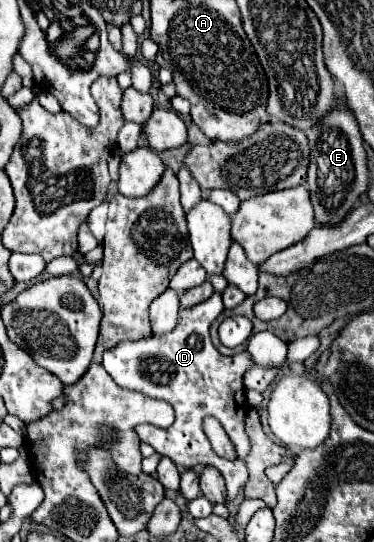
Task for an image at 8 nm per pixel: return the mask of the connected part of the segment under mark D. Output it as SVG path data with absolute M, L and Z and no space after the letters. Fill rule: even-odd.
M214 293L208 301L194 305L190 309L180 311L178 327L166 335L152 335L140 341L124 341L114 349L104 351L104 369L108 375L126 389L142 391L144 395L152 395L156 399L166 399L174 411L176 421L168 429L158 429L154 425L138 425L136 433L142 443L148 443L156 449L156 453L170 457L176 465L214 465L226 479L226 505L230 505L238 493L244 489L248 481L246 457L250 451L250 439L244 431L244 417L248 411L246 389L244 389L244 373L252 367L250 355L244 351L242 355L226 357L216 351L210 341L210 325L222 311L220 293ZM216 417L226 429L228 437L236 445L236 459L222 459L214 453L204 429L202 419Z

